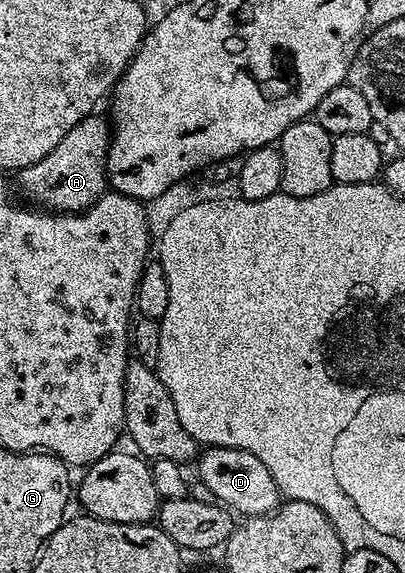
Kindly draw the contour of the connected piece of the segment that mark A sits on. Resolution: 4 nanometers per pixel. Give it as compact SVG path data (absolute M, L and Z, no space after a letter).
M98 115L84 117L48 155L43 155L39 163L20 170L16 174L21 189L30 197L34 206L55 213L83 213L107 192L107 155L111 125Z

